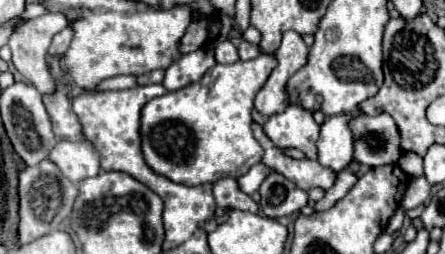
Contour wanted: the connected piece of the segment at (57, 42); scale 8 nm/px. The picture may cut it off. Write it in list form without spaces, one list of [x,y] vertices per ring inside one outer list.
[[[67,27],[67,29],[63,29],[61,33],[57,33],[55,37],[53,37],[53,41],[51,41],[51,45],[49,45],[49,57],[61,57],[65,51],[67,51],[67,47],[69,47],[69,43],[71,43],[71,39],[73,39],[73,31]]]

